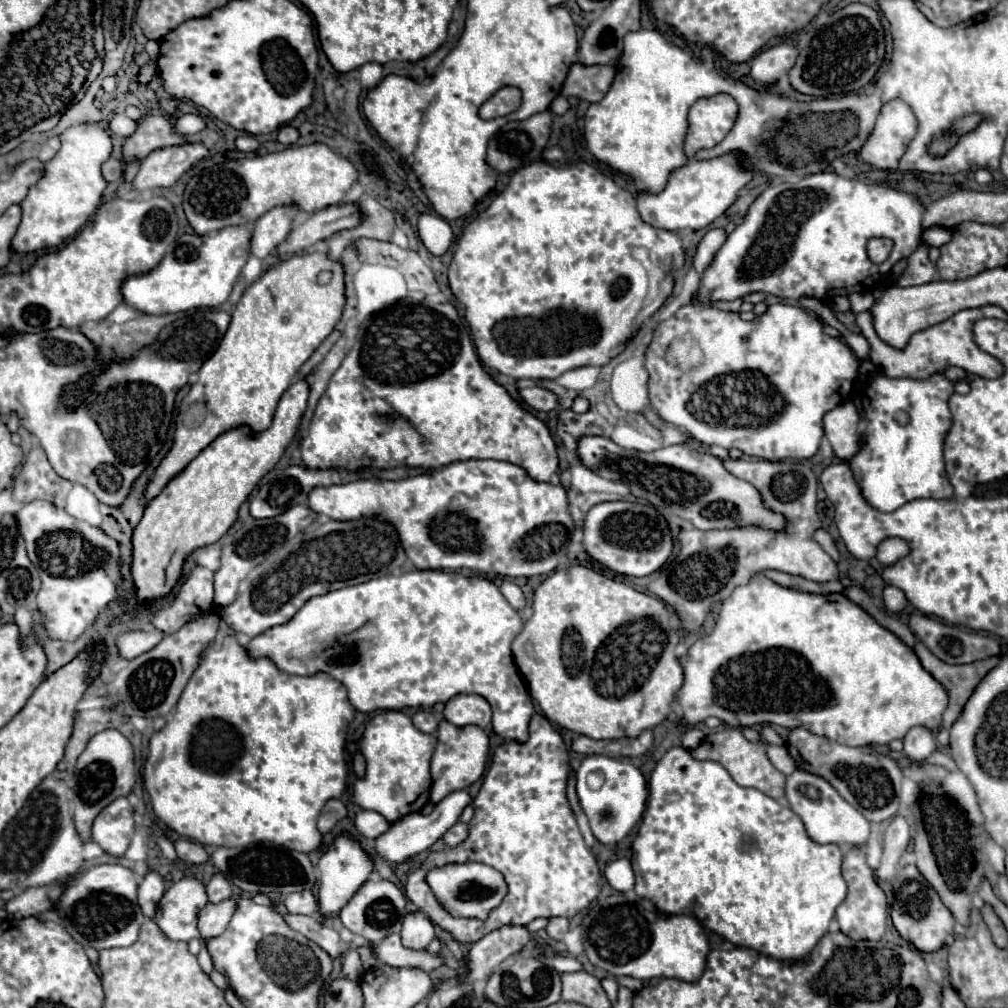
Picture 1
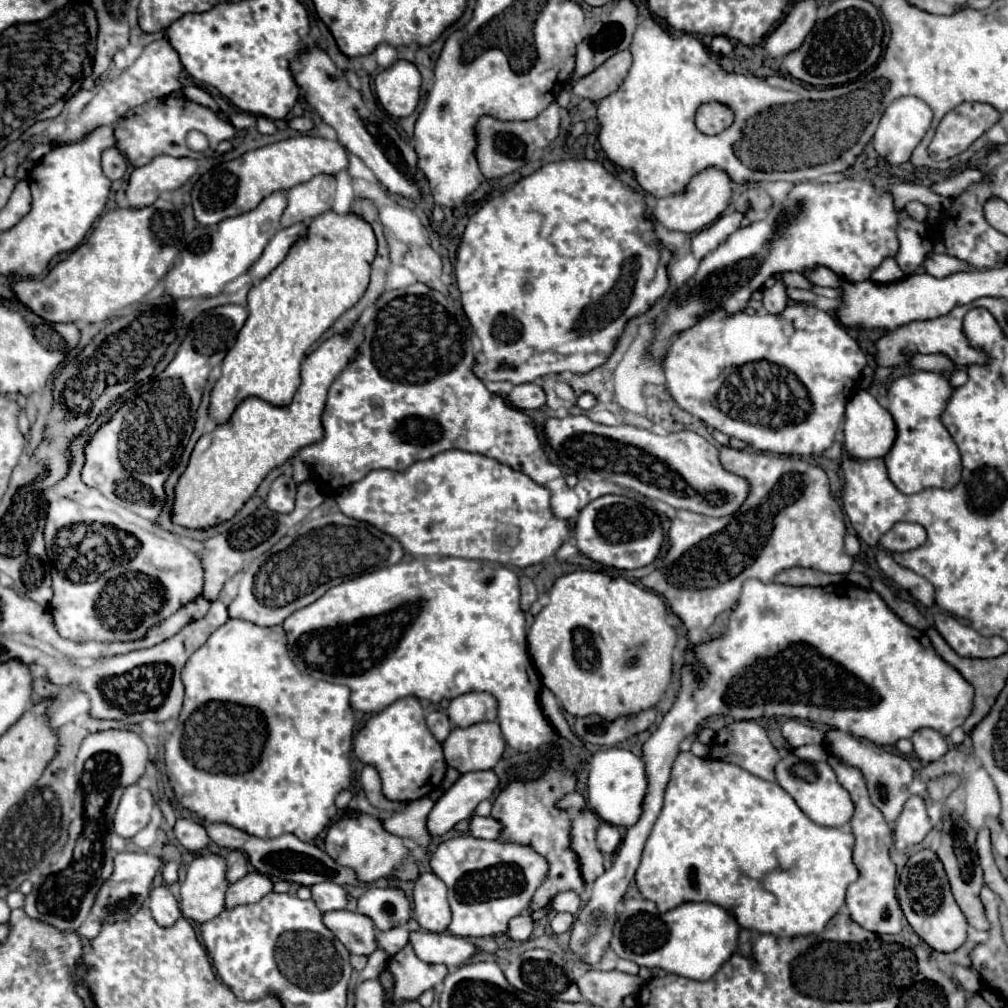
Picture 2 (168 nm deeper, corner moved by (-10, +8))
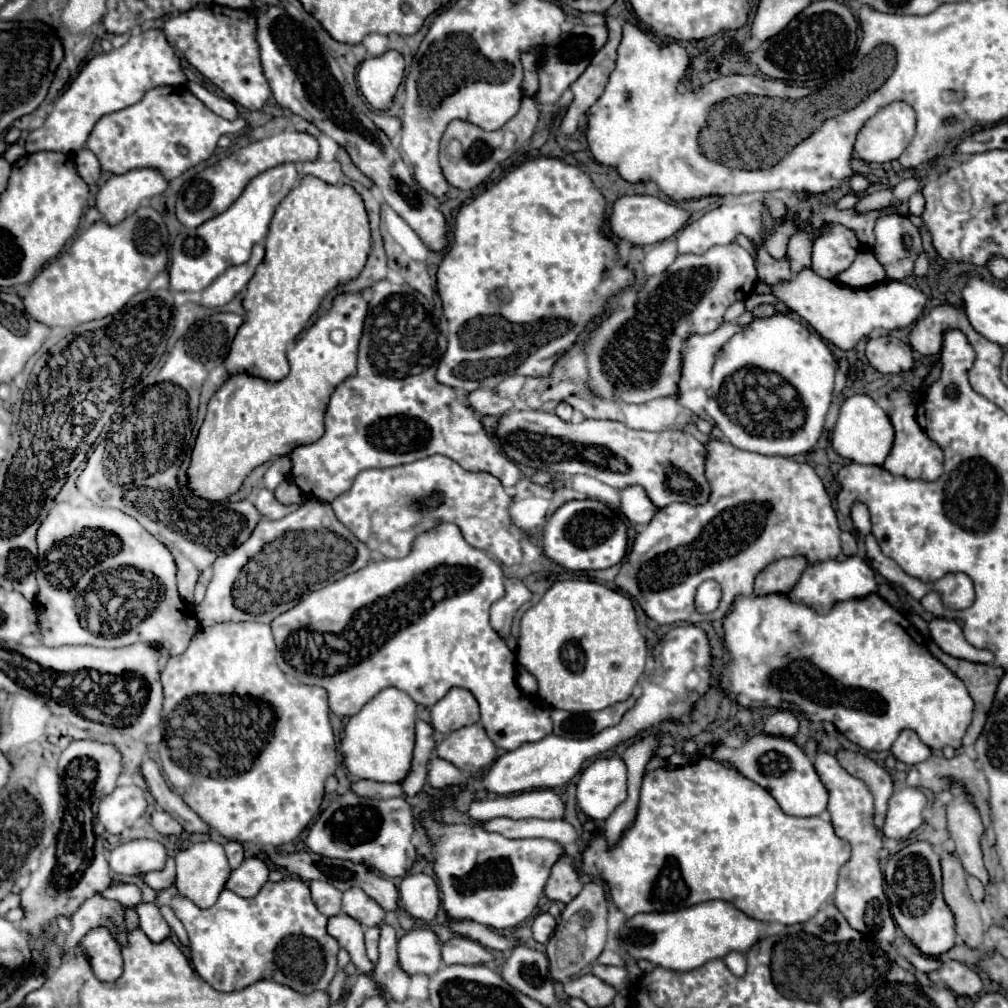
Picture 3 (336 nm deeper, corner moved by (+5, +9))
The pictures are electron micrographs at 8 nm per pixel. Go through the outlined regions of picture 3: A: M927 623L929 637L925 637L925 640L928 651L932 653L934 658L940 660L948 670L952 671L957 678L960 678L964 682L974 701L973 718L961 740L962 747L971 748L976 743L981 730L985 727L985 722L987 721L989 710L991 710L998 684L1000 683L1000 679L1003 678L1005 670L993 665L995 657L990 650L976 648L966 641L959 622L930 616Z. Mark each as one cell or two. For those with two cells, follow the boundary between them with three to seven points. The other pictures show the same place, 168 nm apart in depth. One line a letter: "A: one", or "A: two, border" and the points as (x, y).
A: two, border (929, 637), (949, 655), (992, 665)

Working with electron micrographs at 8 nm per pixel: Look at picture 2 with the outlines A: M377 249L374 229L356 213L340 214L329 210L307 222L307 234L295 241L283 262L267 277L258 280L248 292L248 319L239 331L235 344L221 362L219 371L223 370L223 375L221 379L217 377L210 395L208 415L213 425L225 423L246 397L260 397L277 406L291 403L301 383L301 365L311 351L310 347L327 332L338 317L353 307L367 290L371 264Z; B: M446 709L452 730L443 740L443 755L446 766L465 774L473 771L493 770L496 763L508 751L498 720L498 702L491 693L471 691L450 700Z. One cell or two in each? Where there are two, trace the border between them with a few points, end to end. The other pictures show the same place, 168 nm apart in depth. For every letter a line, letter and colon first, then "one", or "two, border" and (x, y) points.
A: one
B: two, border (496, 721), (485, 720), (471, 723), (466, 727), (452, 726)

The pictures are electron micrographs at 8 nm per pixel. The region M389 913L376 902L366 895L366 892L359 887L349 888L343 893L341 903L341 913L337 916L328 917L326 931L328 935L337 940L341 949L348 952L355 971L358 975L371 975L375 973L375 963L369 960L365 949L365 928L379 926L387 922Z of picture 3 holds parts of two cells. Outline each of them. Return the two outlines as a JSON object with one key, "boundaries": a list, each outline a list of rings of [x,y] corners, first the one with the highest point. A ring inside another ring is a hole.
{"boundaries":[[[[359,887],[344,891],[341,911],[352,916],[365,928],[382,925],[388,920],[386,916],[389,916],[389,913],[376,900],[367,896],[366,892]]],[[[341,911],[337,916],[328,917],[328,935],[337,940],[341,949],[348,952],[358,975],[375,973],[375,963],[369,960],[365,949],[365,927]]]]}

